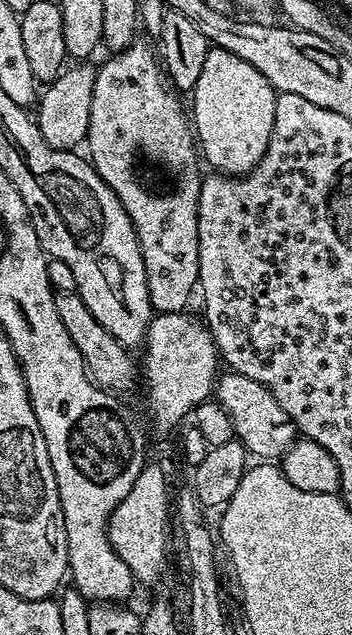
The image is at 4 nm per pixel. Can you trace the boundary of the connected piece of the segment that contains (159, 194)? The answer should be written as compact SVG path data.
M136 39L123 52L108 58L103 66L95 69L85 149L88 149L86 152L97 175L101 175L103 182L115 192L135 228L145 263L152 310L156 314L181 313L188 308L191 292L196 292L199 283L197 219L205 173L199 170L201 153L197 148L197 138L184 102L183 105L179 102L180 94L173 88L152 46L150 49L142 39Z

